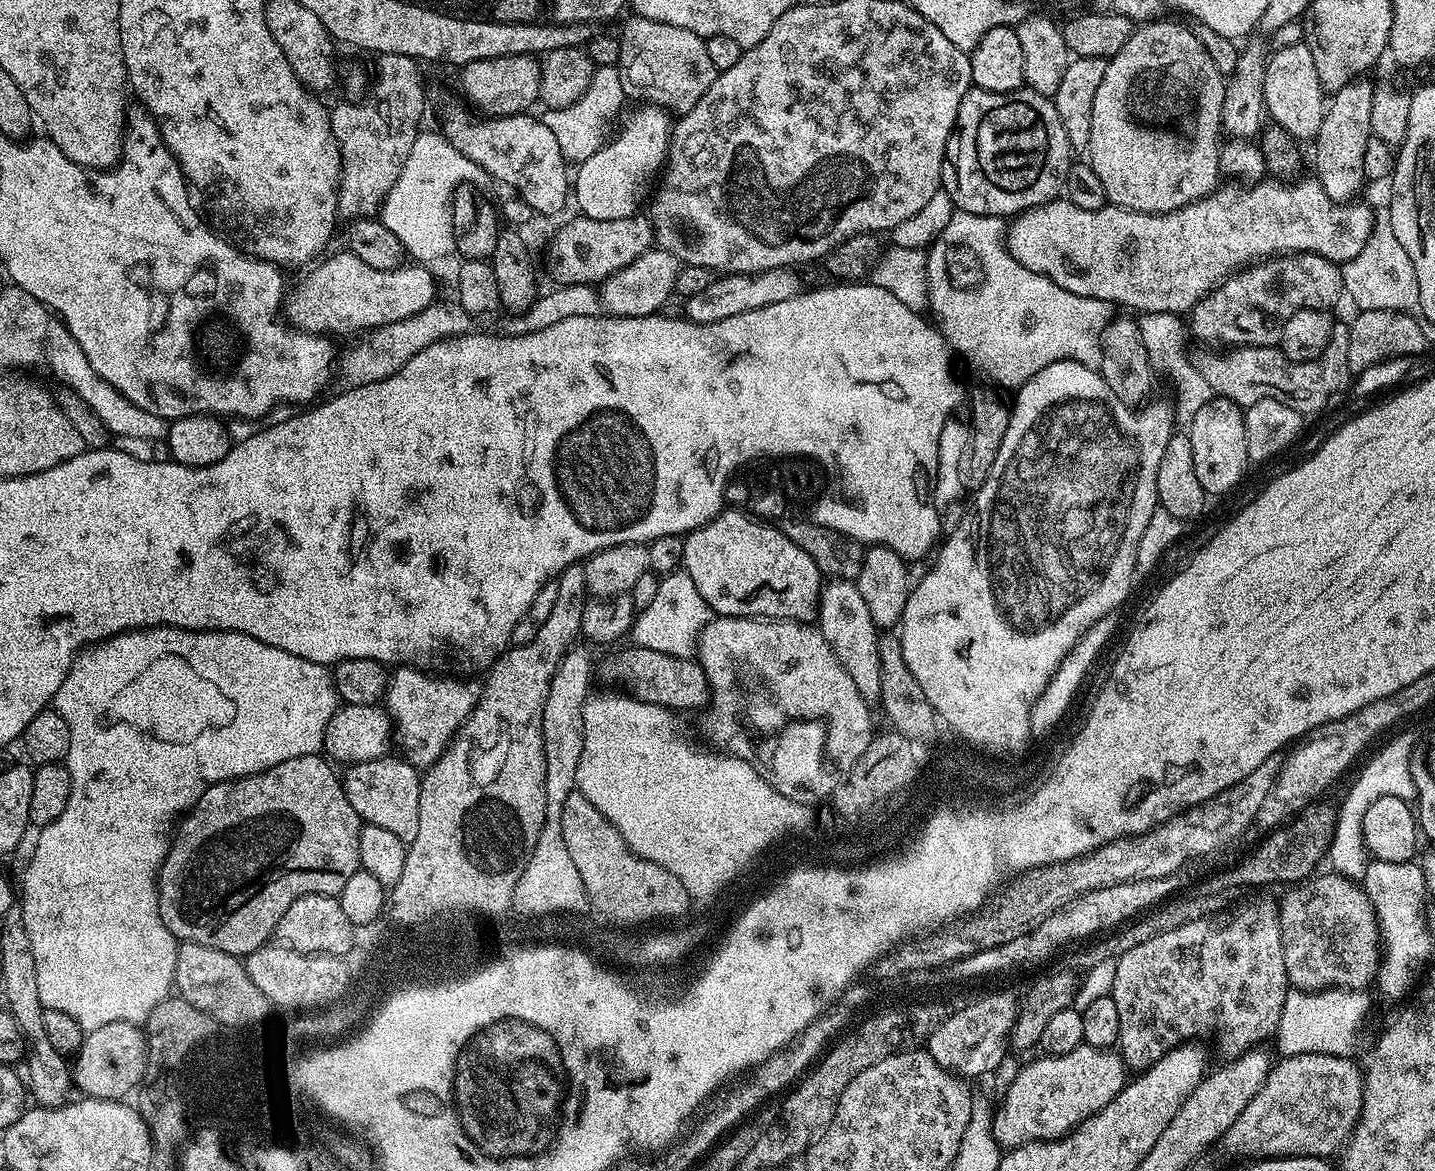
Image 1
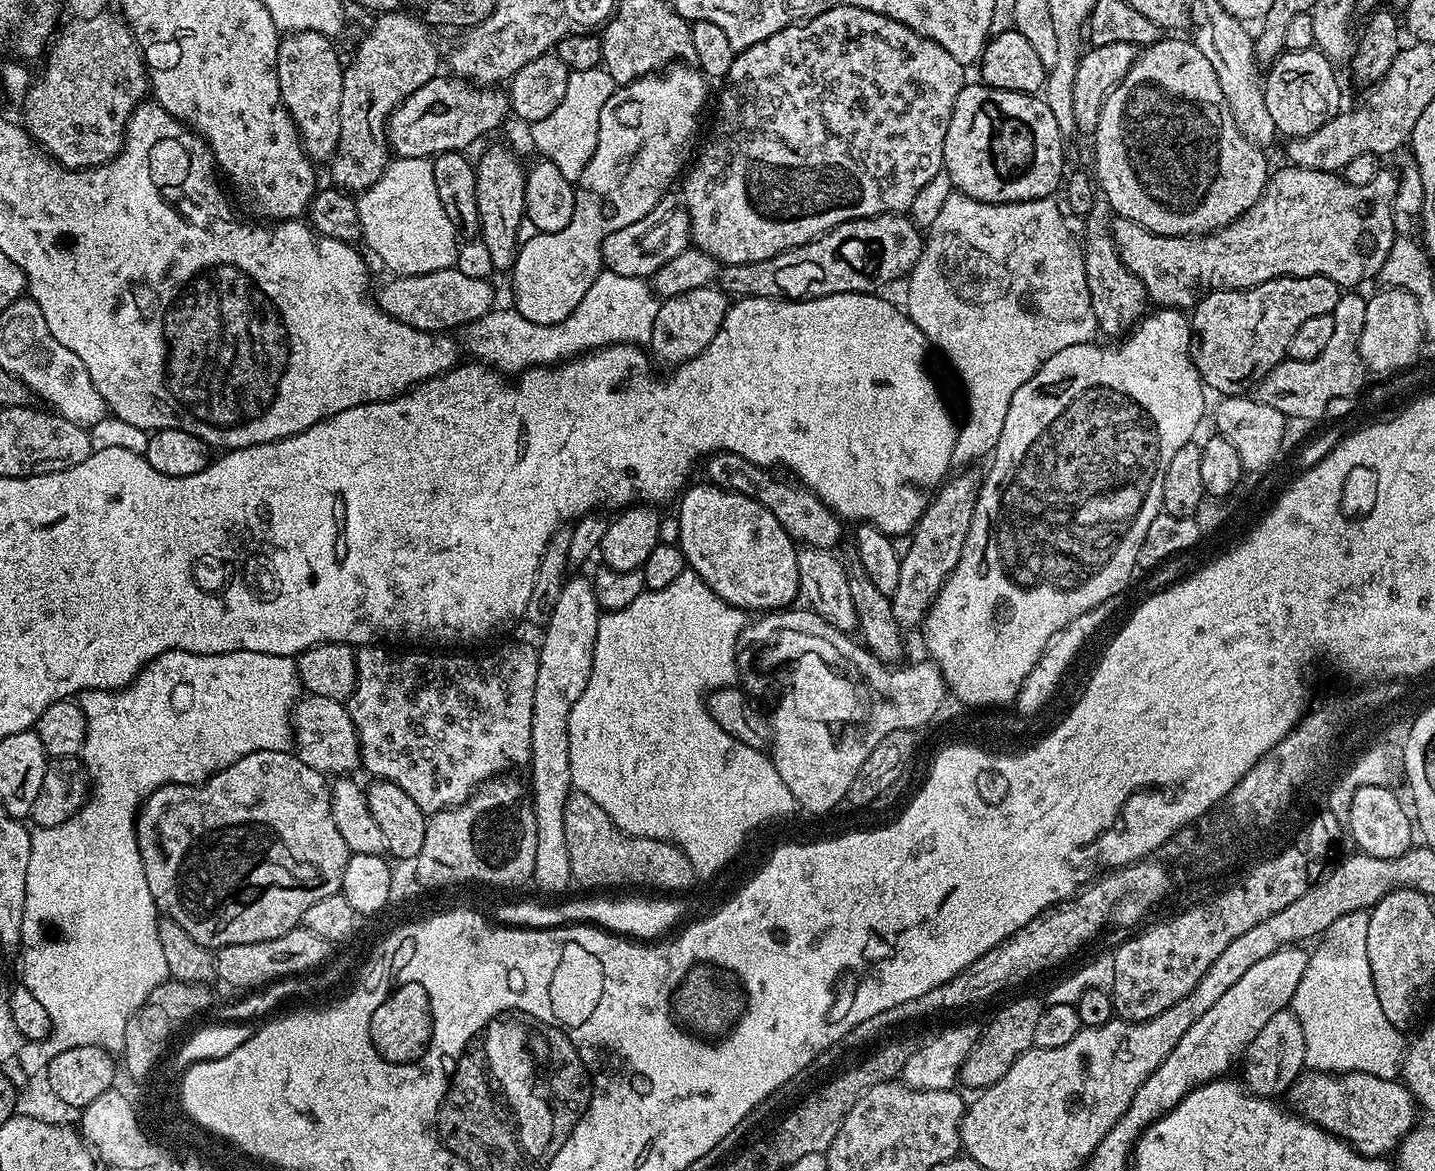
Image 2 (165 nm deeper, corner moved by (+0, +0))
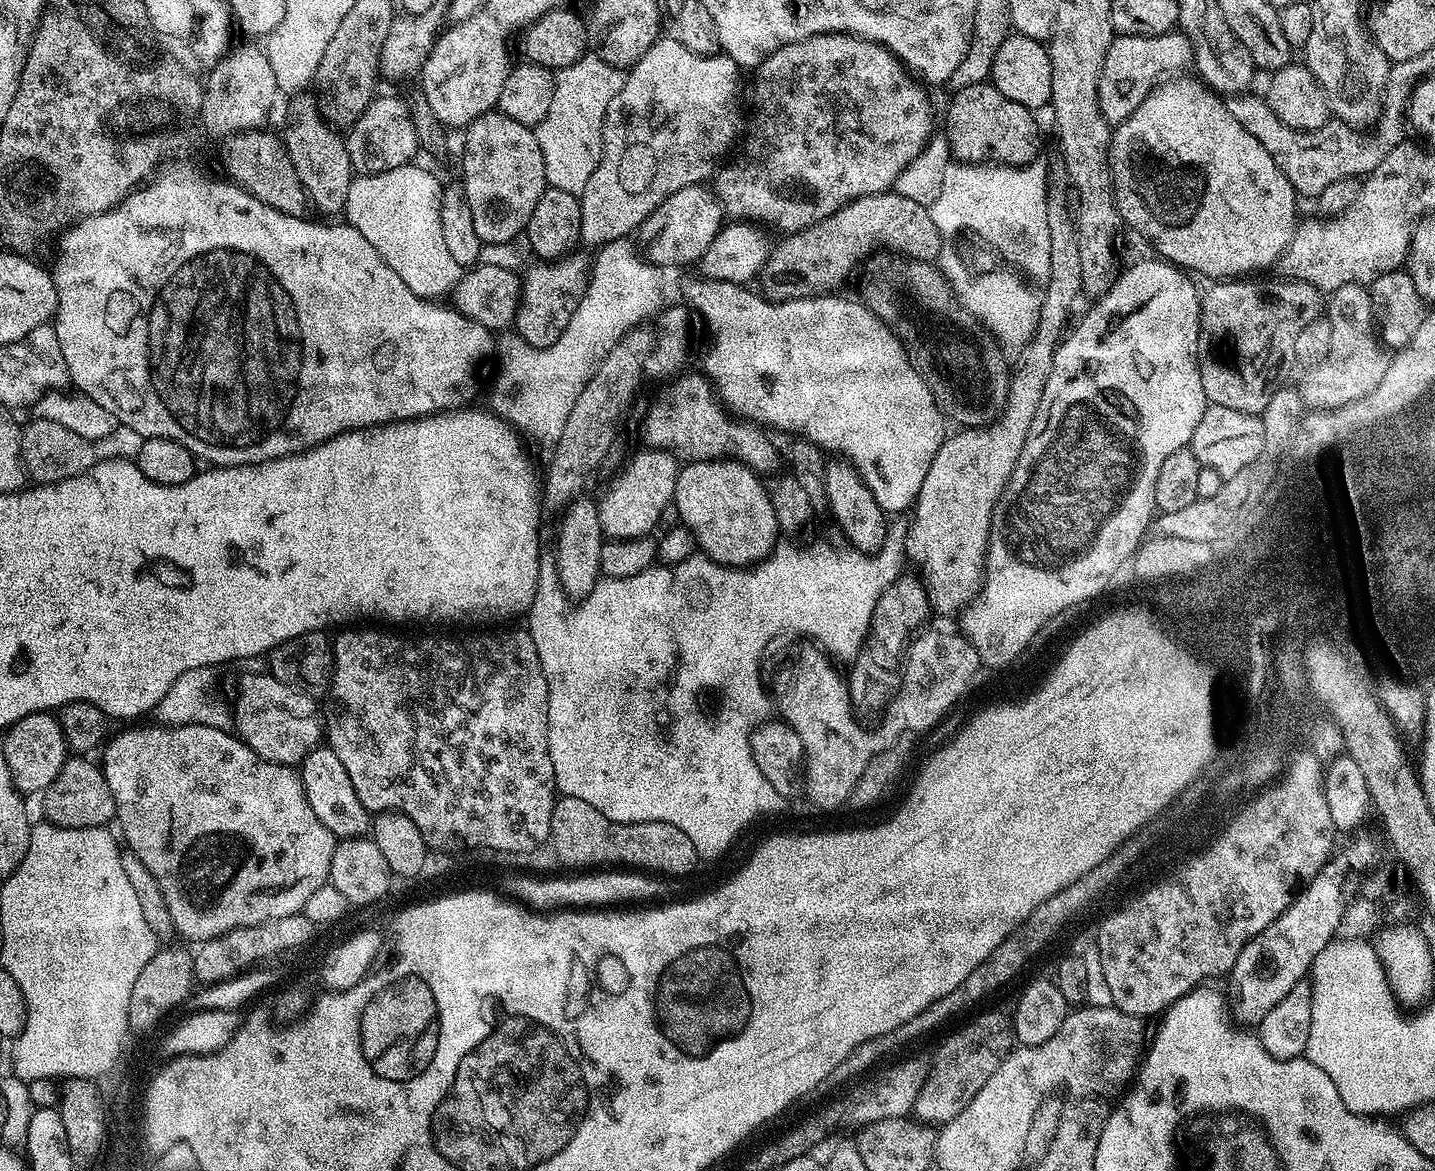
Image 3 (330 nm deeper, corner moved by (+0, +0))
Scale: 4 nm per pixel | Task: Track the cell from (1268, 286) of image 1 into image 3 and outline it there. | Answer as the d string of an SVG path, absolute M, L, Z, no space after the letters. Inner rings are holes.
M1232 278L1227 282L1216 282L1211 285L1212 289L1203 293L1200 302L1200 337L1198 338L1198 354L1196 360L1200 364L1200 377L1202 378L1202 390L1206 394L1209 405L1217 404L1226 406L1226 410L1238 410L1242 414L1260 416L1266 410L1266 402L1282 386L1284 375L1288 372L1288 367L1294 364L1294 345L1298 339L1298 333L1303 330L1310 322L1314 322L1321 315L1320 299L1322 293L1319 288L1312 284L1307 284L1301 280L1291 278L1279 278L1280 280L1264 280L1260 278Z

